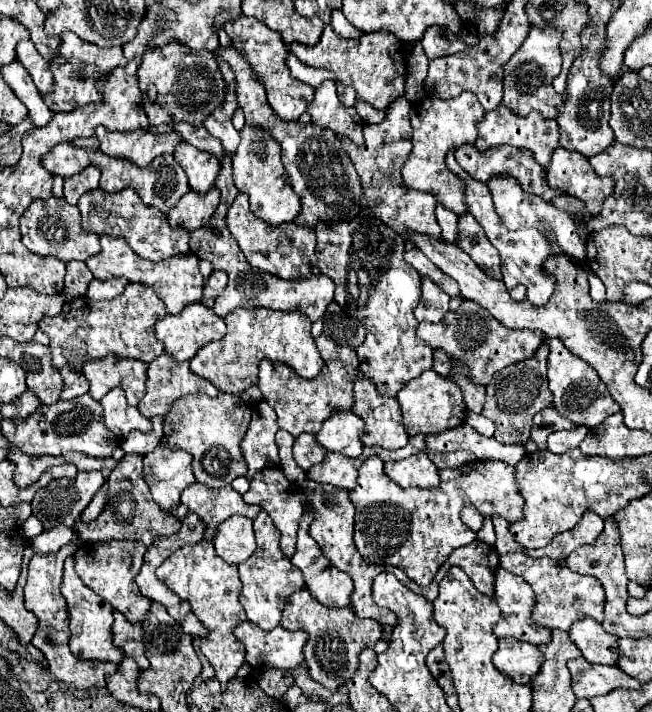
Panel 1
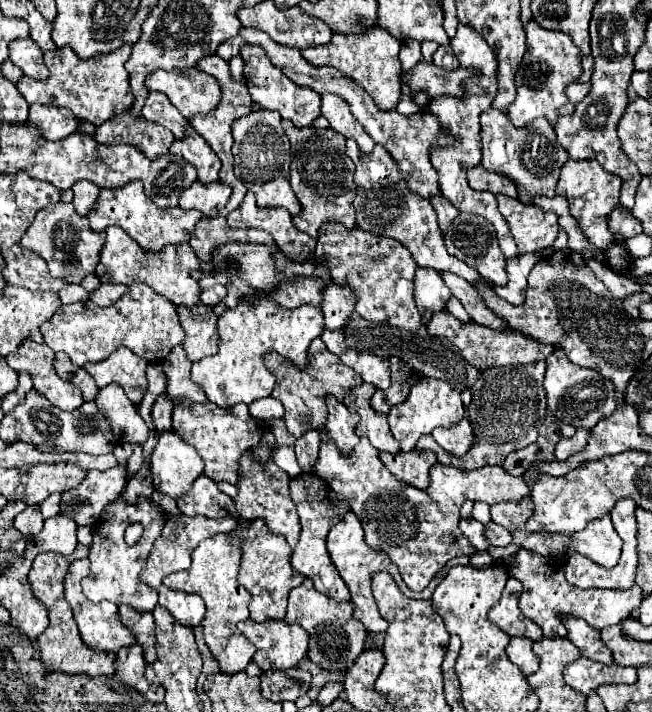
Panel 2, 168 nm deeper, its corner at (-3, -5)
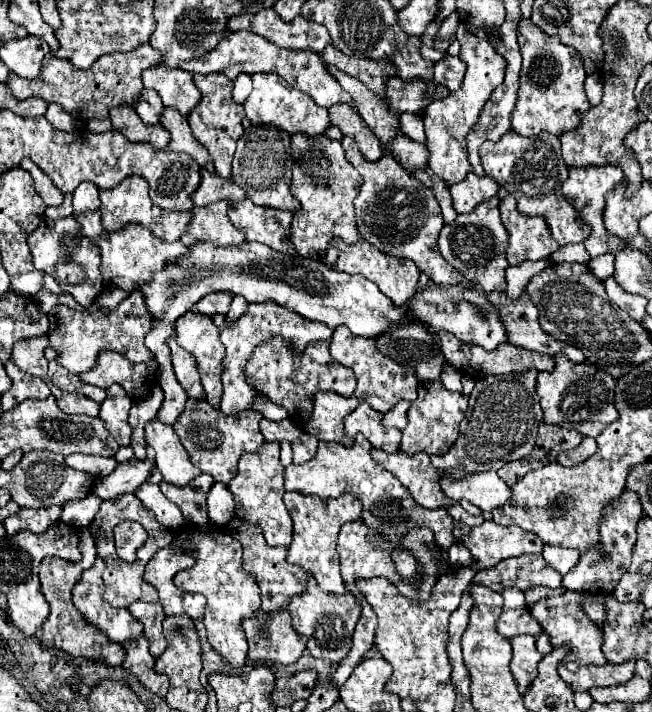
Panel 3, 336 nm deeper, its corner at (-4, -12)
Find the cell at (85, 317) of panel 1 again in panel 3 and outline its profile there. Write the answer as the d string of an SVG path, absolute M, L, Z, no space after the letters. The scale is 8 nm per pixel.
M133 290L115 310L111 310L105 318L87 314L87 312L75 312L65 318L57 318L57 326L49 332L49 346L59 354L57 362L67 368L71 374L81 374L97 366L97 358L105 350L115 350L123 354L131 362L151 362L155 360L155 354L145 346L145 336L153 330L157 324L157 318L151 316L147 310L145 298L139 290Z

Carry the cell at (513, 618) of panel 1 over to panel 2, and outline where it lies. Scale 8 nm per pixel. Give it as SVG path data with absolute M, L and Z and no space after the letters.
M510 577L500 601L490 609L488 617L492 623L496 623L510 637L518 635L518 637L528 637L532 641L540 641L542 629L538 629L538 625L534 621L530 621L528 617L524 617L522 611L518 609L520 593L522 593L522 583L514 577Z

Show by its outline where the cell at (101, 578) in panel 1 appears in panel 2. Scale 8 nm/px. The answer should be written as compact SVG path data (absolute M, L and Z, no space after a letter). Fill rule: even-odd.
M138 497L136 503L116 499L110 505L106 505L106 509L102 511L102 517L98 517L98 521L94 523L94 541L90 545L90 555L88 555L92 561L92 567L90 567L90 575L82 581L84 595L92 603L100 603L100 601L108 599L118 605L132 605L140 611L152 611L158 605L158 591L144 585L140 581L140 573L146 565L148 553L150 553L154 541L162 533L164 521L166 521L166 515L164 513L158 515L158 509L154 509L152 501L146 497ZM130 523L144 525L144 535L136 545L124 543L124 529Z

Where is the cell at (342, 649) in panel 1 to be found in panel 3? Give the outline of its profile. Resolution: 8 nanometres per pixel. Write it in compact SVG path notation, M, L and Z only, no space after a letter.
M309 576L305 594L299 596L299 600L291 600L287 610L291 614L295 632L299 632L299 634L309 638L307 650L309 650L311 656L323 658L323 660L329 660L329 662L337 664L349 654L353 628L355 628L355 624L359 620L359 614L361 614L361 606L357 604L357 600L349 592L345 592L341 596L321 592L317 582L315 582L315 578Z

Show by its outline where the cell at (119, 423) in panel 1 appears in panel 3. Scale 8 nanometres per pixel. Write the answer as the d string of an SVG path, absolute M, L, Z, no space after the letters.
M119 384L109 386L107 398L101 404L99 418L105 420L105 428L117 440L119 446L129 446L129 436L131 436L131 426L127 422L129 408L131 408L131 400L123 392L123 388Z

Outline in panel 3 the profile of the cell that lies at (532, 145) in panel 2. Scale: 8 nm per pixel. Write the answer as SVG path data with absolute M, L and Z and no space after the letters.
M511 130L499 142L483 142L479 148L479 156L485 174L497 180L511 196L515 196L517 210L521 214L545 216L551 228L551 236L559 246L583 242L587 238L587 226L577 220L579 216L575 208L561 194L561 184L567 178L569 168L561 156L561 144L557 136L541 132L537 136L523 138Z

